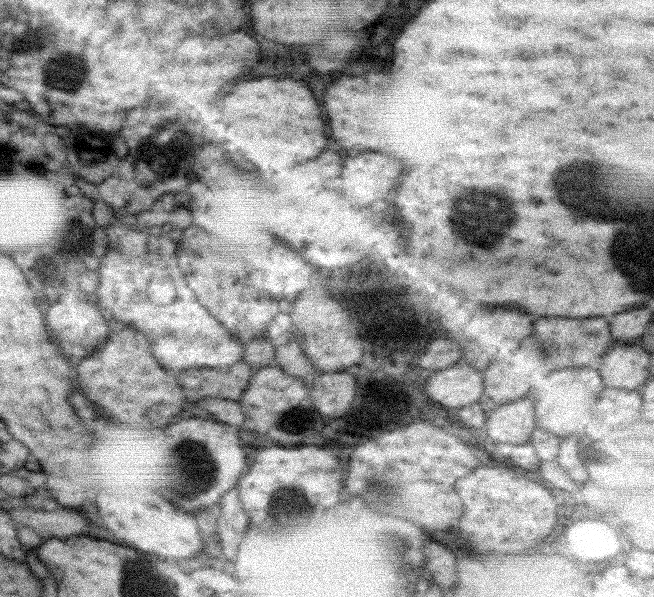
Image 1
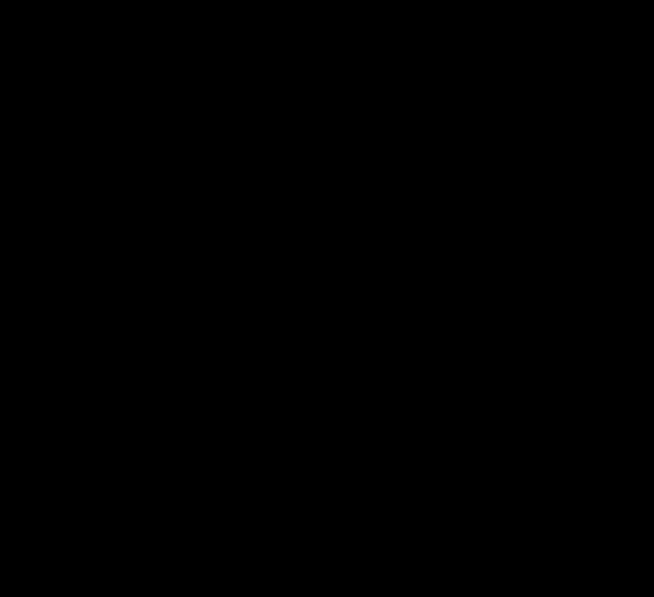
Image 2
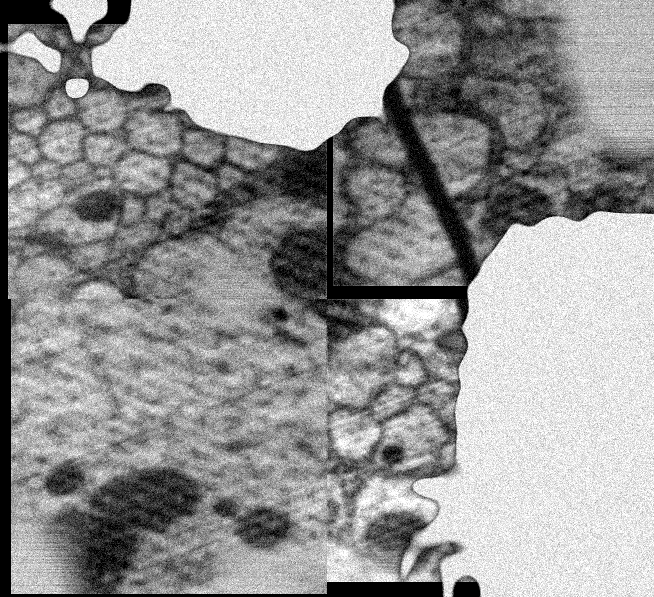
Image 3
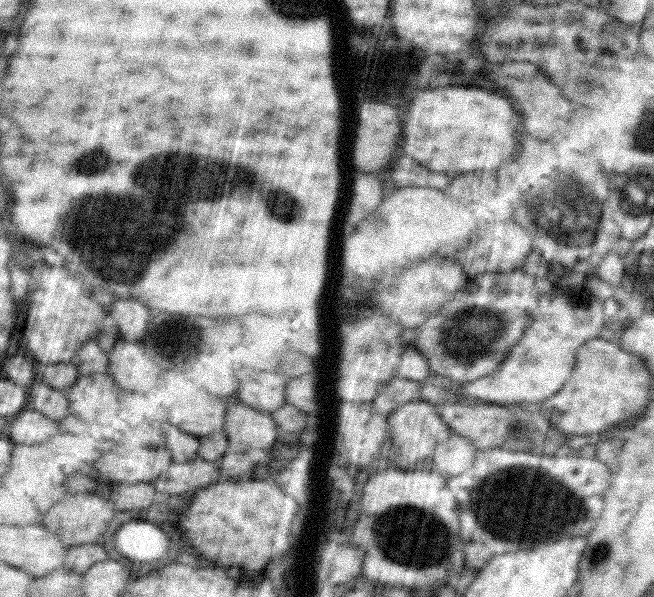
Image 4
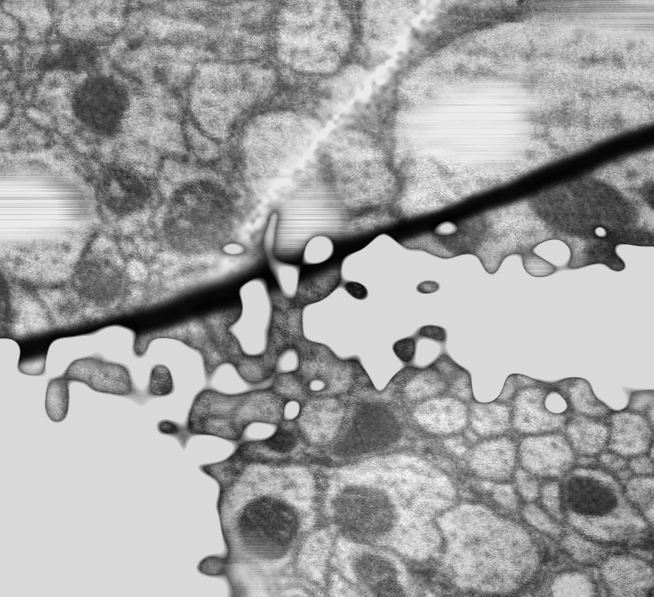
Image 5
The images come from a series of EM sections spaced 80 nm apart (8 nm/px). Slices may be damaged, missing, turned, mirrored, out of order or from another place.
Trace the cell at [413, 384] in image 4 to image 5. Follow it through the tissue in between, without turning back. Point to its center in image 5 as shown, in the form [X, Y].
[286, 384]

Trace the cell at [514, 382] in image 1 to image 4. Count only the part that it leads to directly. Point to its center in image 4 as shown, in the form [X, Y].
[263, 391]

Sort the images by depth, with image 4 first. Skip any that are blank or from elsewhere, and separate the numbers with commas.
4, 3, 5, 1

